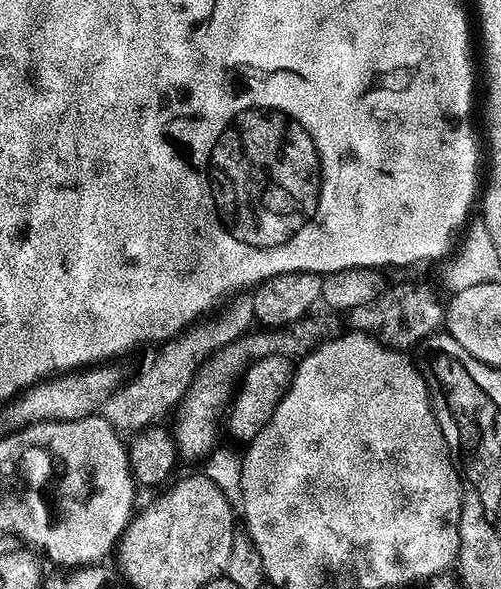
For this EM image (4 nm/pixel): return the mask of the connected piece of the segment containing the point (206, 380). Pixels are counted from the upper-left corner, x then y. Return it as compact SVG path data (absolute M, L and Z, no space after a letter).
M324 311L304 315L288 327L276 330L251 330L235 341L231 341L205 362L198 370L197 376L190 385L189 392L179 405L179 418L173 426L173 437L182 457L204 459L216 447L217 422L230 403L236 384L249 365L265 355L285 355L295 360L313 351L321 343L337 338L343 332L342 318L338 313Z

